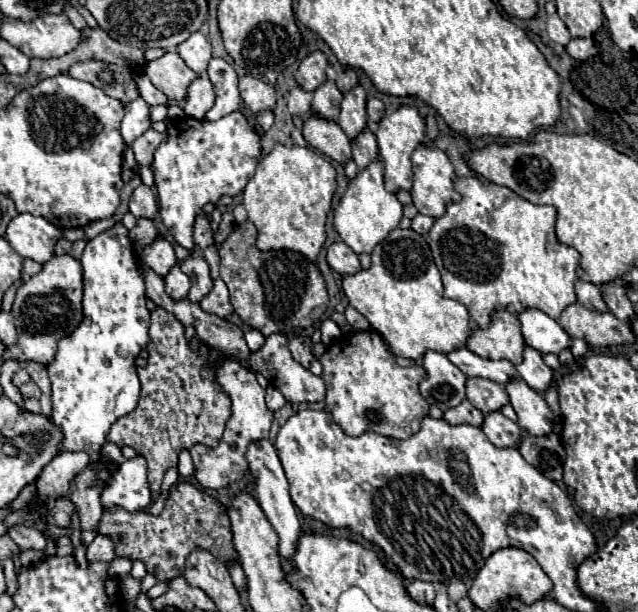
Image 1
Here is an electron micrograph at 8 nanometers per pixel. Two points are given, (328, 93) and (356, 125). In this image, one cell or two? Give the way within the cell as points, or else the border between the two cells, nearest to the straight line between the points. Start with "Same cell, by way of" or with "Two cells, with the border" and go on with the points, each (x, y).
Two cells, with the border (337, 122), (340, 116), (340, 107), (343, 99), (343, 94)

